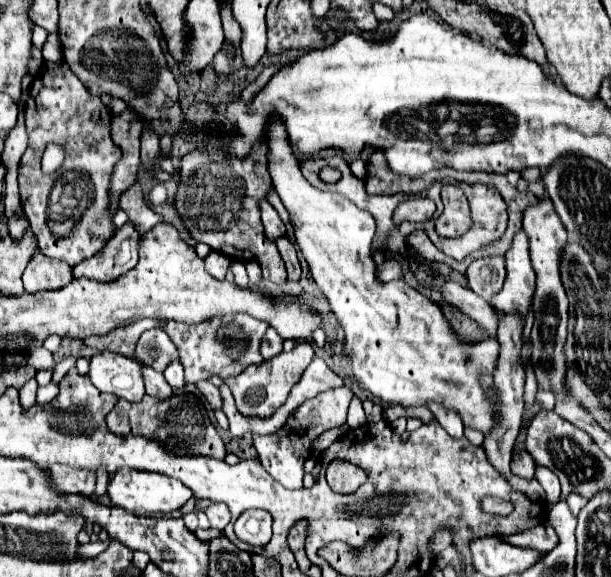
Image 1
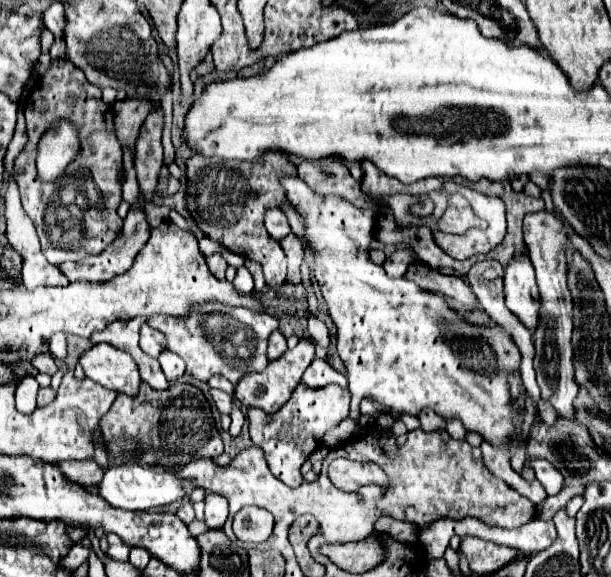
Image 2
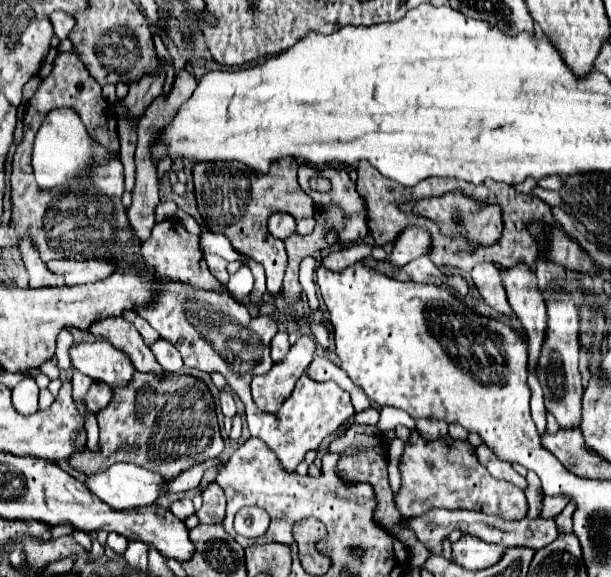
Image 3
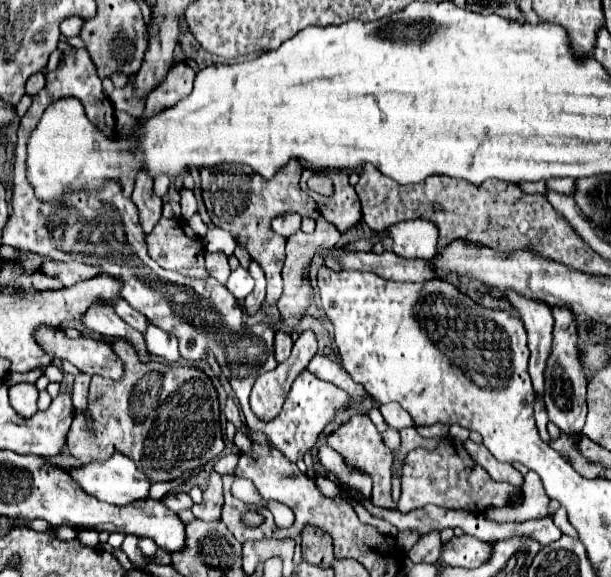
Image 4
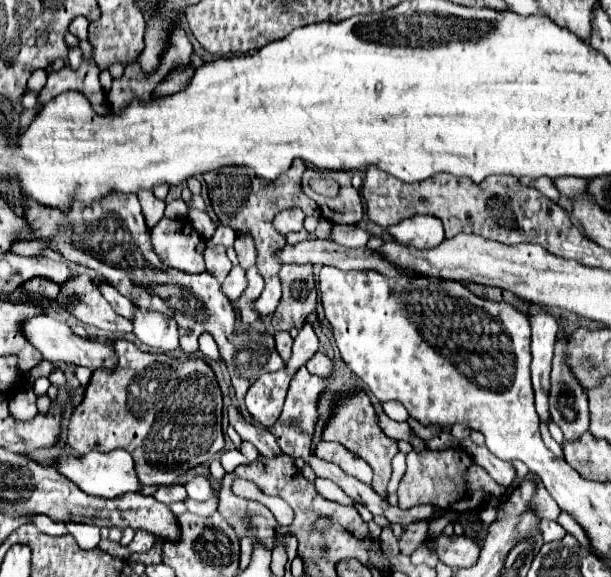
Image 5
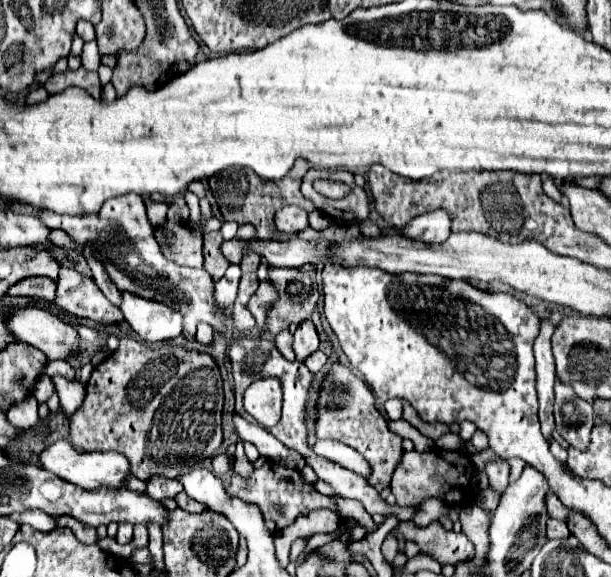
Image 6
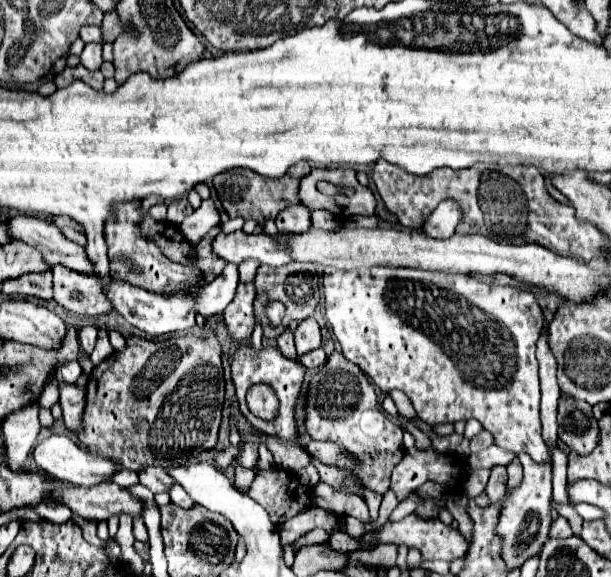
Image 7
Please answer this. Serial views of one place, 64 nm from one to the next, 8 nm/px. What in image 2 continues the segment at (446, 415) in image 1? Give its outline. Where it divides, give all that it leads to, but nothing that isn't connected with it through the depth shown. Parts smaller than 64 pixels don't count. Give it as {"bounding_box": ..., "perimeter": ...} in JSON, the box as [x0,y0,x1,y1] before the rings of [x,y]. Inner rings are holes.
{"bounding_box":[446,420,466,440],"perimeter":[[[448,420],[446,424],[446,432],[456,438],[456,440],[464,440],[466,438],[466,430],[464,430],[464,424],[460,420]]]}

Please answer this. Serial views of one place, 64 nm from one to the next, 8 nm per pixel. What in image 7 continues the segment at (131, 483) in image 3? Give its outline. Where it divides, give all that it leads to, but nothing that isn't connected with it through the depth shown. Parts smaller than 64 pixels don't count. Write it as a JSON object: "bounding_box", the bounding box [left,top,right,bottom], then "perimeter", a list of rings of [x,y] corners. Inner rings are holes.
{"bounding_box":[32,434,116,486],"perimeter":[[[50,434],[48,438],[44,438],[42,444],[38,444],[34,448],[32,458],[36,460],[38,468],[42,468],[48,476],[64,480],[64,482],[70,482],[70,484],[76,484],[76,486],[94,486],[94,484],[100,484],[100,482],[108,480],[116,472],[116,468],[114,468],[114,464],[110,460],[94,456],[94,454],[82,450],[66,434]]]}

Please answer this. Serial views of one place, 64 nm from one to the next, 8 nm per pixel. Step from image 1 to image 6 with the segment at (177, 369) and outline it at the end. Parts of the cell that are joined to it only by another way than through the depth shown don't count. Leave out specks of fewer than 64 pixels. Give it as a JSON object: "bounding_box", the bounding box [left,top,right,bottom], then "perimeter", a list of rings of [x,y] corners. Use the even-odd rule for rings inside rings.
{"bounding_box":[120,292,184,340],"perimeter":[[[120,292],[120,310],[130,328],[146,340],[172,340],[182,334],[184,316],[174,308],[164,308],[156,300],[144,300],[144,296],[132,296],[132,292]]]}

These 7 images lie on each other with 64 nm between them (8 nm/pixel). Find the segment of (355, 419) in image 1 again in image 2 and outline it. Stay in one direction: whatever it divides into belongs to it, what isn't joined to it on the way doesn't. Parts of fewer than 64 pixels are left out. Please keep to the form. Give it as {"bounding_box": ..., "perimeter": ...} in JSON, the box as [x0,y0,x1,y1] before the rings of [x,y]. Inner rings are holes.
{"bounding_box":[282,178,528,454],"perimeter":[[[282,178],[282,186],[290,204],[306,220],[304,240],[318,254],[312,272],[328,304],[332,322],[338,328],[338,356],[346,366],[346,378],[350,382],[348,388],[352,392],[350,418],[360,416],[358,400],[362,398],[370,398],[382,404],[382,408],[394,408],[412,416],[430,408],[446,420],[458,418],[466,430],[478,432],[494,448],[508,448],[510,454],[516,454],[522,446],[526,448],[528,442],[522,444],[518,440],[526,414],[526,392],[522,392],[516,400],[508,392],[508,372],[520,372],[522,354],[508,332],[504,332],[498,324],[472,324],[450,308],[444,296],[426,292],[404,278],[390,278],[382,266],[376,266],[368,256],[368,244],[376,222],[374,210],[360,210],[340,196],[318,196],[300,178]]]}

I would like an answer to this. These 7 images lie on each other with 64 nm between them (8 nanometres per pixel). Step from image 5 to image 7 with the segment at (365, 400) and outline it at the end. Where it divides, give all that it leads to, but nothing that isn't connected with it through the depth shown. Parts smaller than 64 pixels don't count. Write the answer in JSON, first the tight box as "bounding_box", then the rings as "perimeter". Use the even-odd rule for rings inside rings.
{"bounding_box":[304,352,404,494],"perimeter":[[[332,352],[318,372],[312,376],[306,396],[306,420],[304,430],[312,436],[312,440],[330,440],[346,448],[346,452],[358,460],[358,466],[352,470],[354,476],[370,490],[384,494],[390,488],[392,468],[404,456],[402,444],[402,428],[392,422],[380,408],[374,384],[344,358],[342,352]]]}

